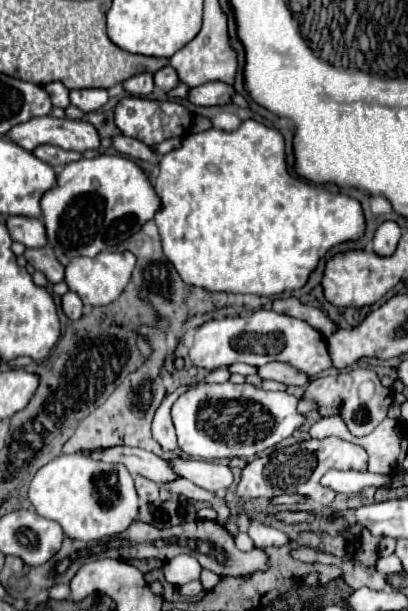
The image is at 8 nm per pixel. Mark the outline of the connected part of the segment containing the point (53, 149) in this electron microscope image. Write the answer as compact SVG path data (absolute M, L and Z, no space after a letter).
M42 144L42 146L34 148L34 154L36 154L40 160L48 162L50 166L54 166L58 172L60 172L66 164L76 162L76 160L82 158L80 152L68 152L68 150L62 150L62 148L58 148L58 146L50 146L50 144Z

